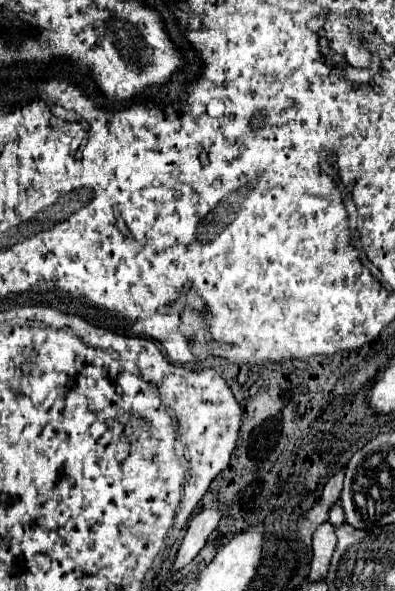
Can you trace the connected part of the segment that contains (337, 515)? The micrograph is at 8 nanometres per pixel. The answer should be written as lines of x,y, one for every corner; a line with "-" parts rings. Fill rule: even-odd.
337,500
337,502
333,502
333,506
329,508
329,522
331,522
333,526
339,526
343,520
345,520
343,506
341,506
341,502

